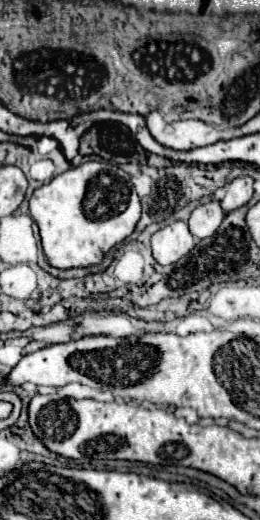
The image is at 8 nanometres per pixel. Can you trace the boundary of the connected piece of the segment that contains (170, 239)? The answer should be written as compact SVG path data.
M174 221L152 235L152 255L160 265L172 265L194 247L194 237L184 221Z

